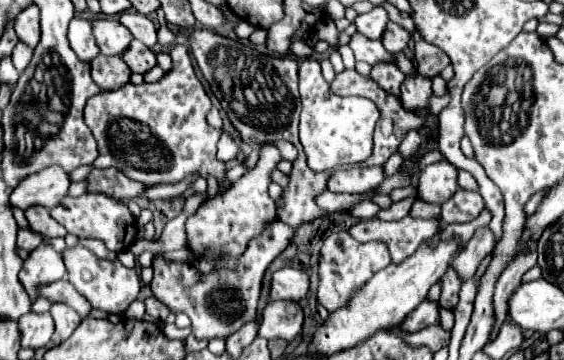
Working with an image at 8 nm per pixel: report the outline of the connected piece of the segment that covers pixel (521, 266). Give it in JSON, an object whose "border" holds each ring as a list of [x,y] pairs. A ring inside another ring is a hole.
{"border":[[[531,251],[527,255],[519,255],[517,259],[513,259],[505,271],[501,273],[499,281],[497,281],[497,287],[495,287],[495,293],[493,293],[493,307],[495,307],[495,327],[491,331],[491,337],[489,341],[493,341],[499,333],[499,327],[507,321],[507,313],[509,313],[509,297],[513,295],[513,291],[517,289],[517,285],[521,283],[521,277],[527,269],[531,269],[533,265],[537,263],[537,253]]]}

